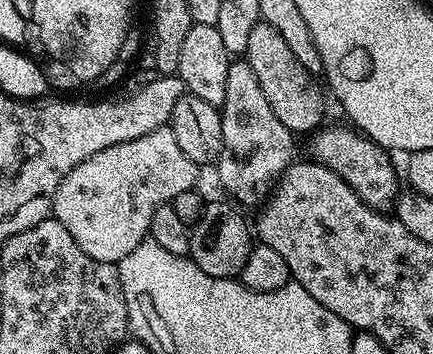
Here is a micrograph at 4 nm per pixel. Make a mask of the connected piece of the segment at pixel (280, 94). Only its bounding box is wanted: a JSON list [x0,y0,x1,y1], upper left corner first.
[243,20,325,136]

